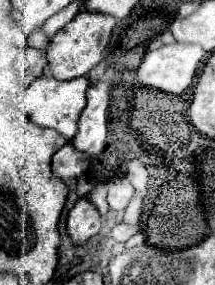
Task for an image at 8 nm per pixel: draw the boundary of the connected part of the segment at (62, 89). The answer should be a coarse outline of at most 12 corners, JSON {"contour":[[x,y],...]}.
{"contour":[[49,73],[27,87],[31,121],[73,139],[87,77]]}

